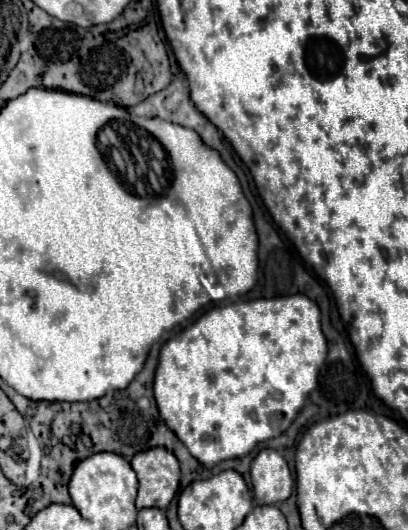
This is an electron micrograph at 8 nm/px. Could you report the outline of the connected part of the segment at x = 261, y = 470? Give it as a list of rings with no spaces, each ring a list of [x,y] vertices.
[[[268,448],[260,450],[260,454],[254,458],[250,466],[250,474],[258,504],[266,506],[290,498],[294,480],[286,460],[276,450],[268,450]]]

